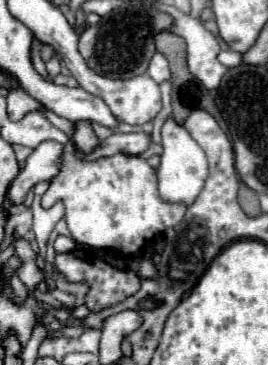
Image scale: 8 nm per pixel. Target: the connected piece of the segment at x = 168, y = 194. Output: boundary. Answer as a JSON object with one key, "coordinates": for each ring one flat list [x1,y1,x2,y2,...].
{"coordinates":[[172,116,166,118,164,126,162,126,162,148,164,148,164,152,162,152,162,162,158,168,162,200,192,204,208,176,208,162,206,162,204,150,196,144,196,140,192,140,192,136,188,134,188,130,182,124,174,122]]}

